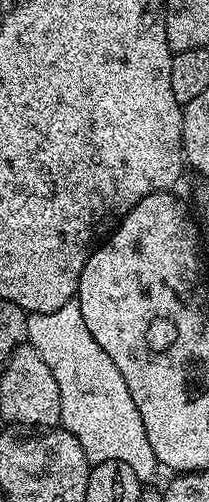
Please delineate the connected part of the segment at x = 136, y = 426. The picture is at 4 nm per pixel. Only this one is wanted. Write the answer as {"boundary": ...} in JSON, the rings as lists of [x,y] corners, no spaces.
{"boundary":[[[78,301],[57,308],[57,312],[28,314],[27,342],[49,364],[53,380],[61,392],[62,429],[68,430],[85,448],[87,461],[94,464],[117,460],[129,464],[137,472],[140,483],[147,484],[155,473],[161,470],[153,448],[149,448],[149,436],[145,436],[145,424],[141,424],[141,412],[129,396],[125,376],[117,369],[117,364],[109,360],[105,348],[93,340],[93,332],[85,326]]]}

